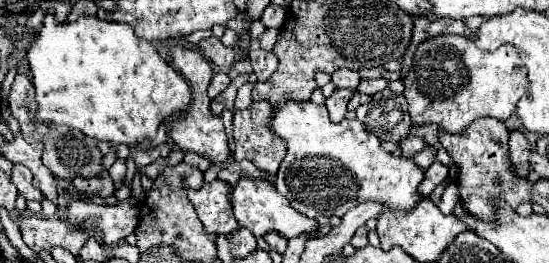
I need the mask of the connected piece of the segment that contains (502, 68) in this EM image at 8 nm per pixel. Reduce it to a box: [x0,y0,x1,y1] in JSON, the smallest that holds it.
[402,35,528,133]

